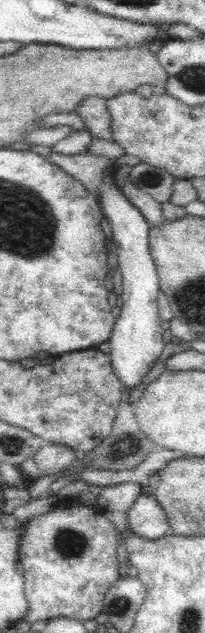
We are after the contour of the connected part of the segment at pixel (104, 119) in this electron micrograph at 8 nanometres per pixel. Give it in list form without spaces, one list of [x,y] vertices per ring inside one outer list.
[[[99,96],[85,97],[75,108],[75,113],[83,119],[84,126],[92,136],[112,140],[111,115],[107,113],[107,100]]]

